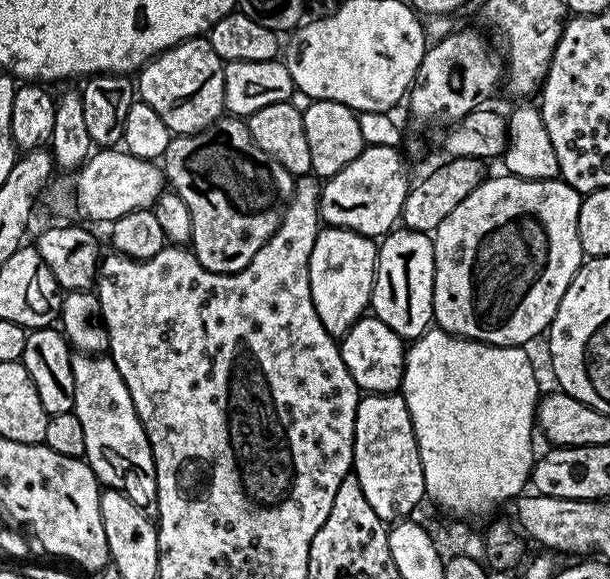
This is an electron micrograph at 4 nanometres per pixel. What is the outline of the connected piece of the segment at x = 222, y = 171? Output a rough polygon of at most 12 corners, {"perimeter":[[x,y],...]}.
{"perimeter":[[221,117],[172,138],[190,250],[229,275],[280,226],[294,176]]}

